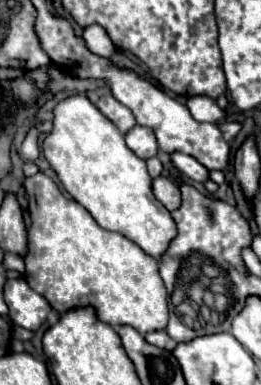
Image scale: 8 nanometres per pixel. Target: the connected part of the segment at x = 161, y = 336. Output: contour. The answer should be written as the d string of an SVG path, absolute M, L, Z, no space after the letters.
M157 330L157 332L149 332L145 334L145 340L157 348L163 348L163 350L173 350L177 346L177 342L165 332L165 330Z

